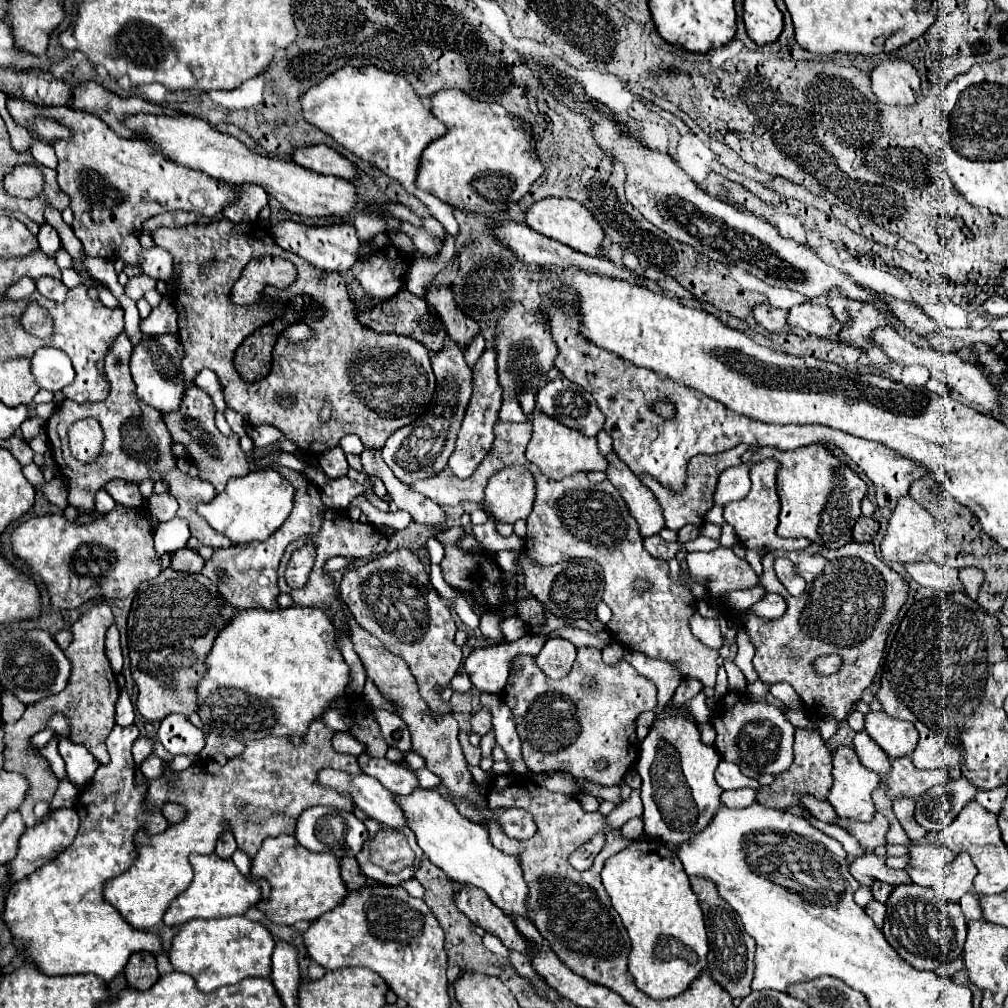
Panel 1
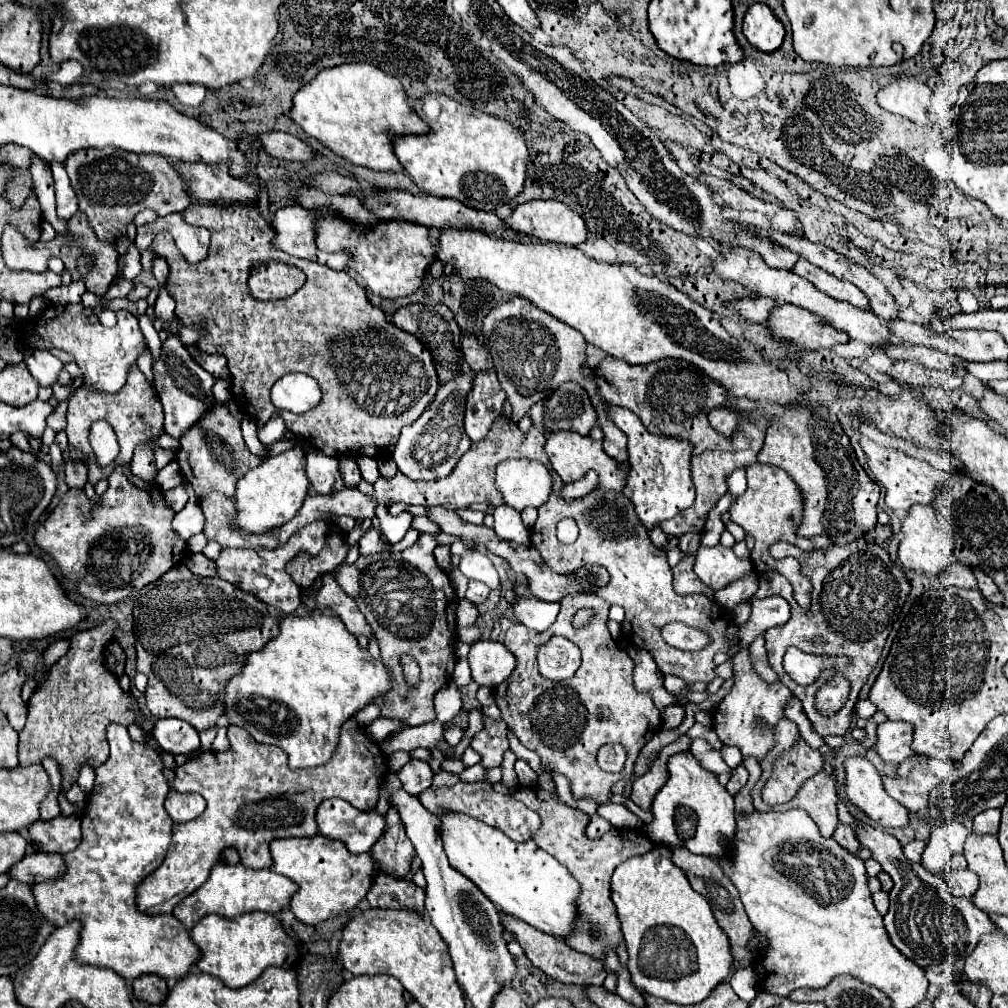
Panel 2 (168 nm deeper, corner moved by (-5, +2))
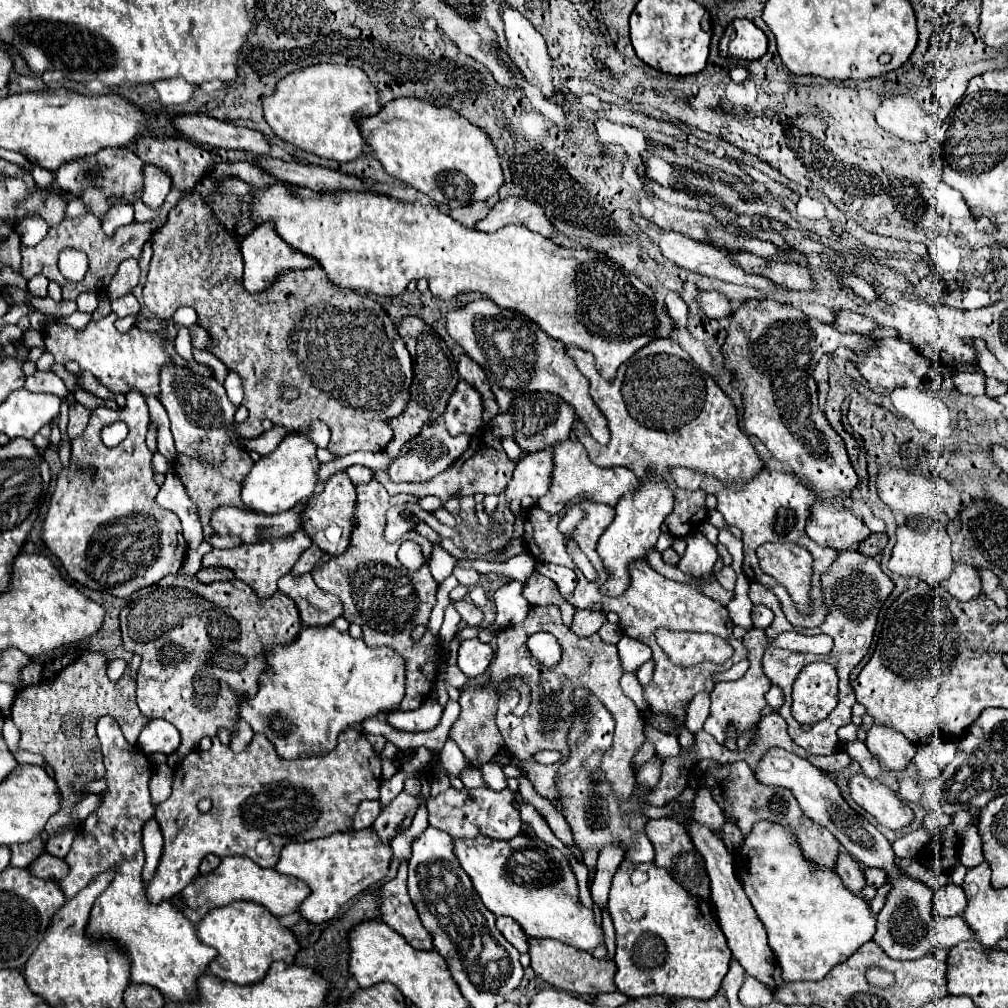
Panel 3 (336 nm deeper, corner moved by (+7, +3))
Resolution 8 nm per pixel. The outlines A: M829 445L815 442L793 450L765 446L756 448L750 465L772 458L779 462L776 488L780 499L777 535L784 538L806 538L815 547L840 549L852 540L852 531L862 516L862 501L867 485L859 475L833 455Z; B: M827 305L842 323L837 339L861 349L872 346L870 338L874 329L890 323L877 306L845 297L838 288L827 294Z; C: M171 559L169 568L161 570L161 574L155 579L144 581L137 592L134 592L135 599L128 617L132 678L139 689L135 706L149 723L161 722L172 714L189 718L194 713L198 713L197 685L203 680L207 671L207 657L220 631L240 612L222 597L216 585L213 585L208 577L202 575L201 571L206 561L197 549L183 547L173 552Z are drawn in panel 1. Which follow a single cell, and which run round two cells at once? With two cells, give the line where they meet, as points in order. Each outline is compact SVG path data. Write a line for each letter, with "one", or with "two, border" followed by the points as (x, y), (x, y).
A: one
B: one
C: two, border (170, 568), (175, 568), (182, 572), (200, 573)

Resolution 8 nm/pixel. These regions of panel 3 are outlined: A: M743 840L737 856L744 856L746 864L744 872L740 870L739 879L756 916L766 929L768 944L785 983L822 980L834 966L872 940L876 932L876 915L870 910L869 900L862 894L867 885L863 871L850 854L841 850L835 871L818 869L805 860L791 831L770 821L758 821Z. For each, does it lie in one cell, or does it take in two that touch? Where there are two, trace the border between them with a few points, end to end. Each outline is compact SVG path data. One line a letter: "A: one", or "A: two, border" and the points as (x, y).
A: two, border (835, 870), (841, 881), (854, 894), (857, 894), (868, 903)

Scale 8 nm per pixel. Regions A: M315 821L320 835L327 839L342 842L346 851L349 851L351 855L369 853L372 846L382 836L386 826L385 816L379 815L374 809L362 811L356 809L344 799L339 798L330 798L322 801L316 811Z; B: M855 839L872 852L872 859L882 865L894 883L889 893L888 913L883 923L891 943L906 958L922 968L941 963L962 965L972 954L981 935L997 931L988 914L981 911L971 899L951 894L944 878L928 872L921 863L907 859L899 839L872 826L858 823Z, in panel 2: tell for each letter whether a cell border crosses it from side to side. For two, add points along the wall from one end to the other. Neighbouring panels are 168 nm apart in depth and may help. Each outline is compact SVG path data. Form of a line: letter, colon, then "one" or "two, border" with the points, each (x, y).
A: one
B: one

